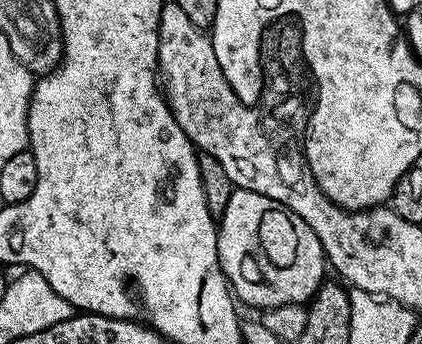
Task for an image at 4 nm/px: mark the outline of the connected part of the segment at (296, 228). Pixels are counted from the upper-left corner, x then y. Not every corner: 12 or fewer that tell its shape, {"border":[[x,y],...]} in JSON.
{"border":[[235,189],[216,226],[239,304],[306,305],[327,278],[316,233]]}

